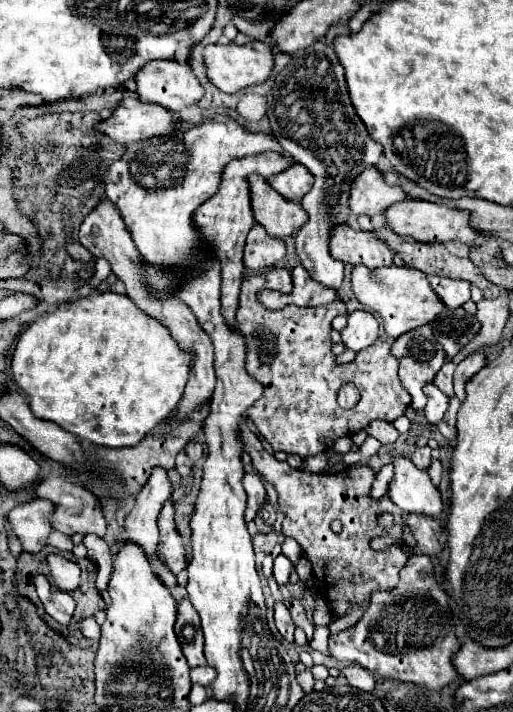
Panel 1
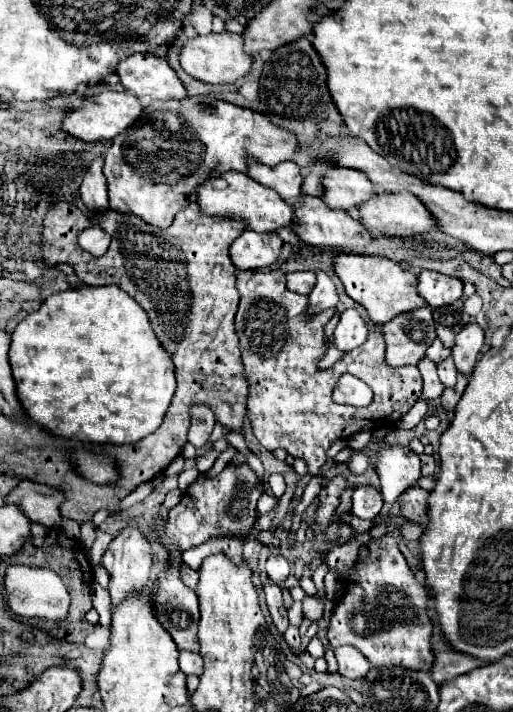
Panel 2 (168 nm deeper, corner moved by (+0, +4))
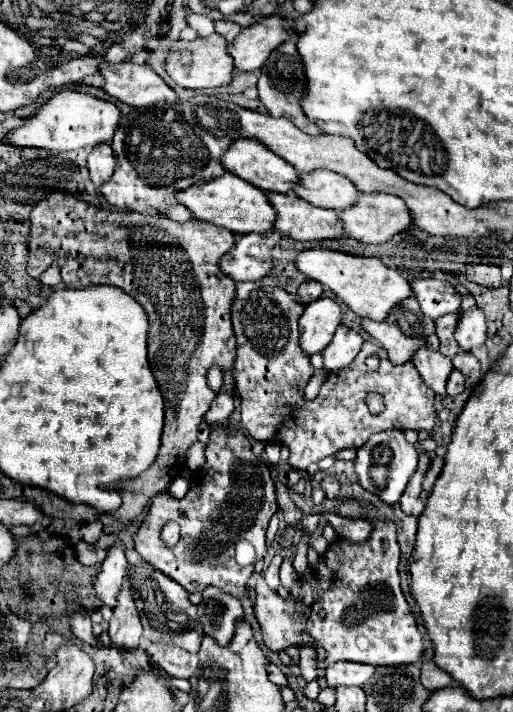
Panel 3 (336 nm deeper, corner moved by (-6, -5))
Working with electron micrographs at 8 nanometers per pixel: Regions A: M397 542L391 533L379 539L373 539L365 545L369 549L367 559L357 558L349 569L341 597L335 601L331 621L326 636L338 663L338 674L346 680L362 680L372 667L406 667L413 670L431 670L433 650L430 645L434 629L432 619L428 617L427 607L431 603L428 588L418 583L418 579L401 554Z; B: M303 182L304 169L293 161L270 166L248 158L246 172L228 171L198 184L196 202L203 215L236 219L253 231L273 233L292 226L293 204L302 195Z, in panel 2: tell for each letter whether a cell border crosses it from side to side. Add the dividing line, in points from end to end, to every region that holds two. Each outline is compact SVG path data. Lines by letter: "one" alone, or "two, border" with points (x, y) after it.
A: two, border (333, 647), (344, 644), (354, 646), (372, 666)
B: two, border (246, 172), (248, 176), (258, 183), (272, 188), (285, 201), (293, 203)

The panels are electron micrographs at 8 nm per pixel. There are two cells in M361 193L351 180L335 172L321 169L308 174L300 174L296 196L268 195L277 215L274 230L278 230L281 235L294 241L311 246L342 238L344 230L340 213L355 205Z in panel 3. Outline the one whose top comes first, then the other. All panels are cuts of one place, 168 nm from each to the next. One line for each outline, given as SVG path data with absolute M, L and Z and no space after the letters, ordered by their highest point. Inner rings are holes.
M314 170L300 174L296 195L313 206L344 212L356 204L360 190L347 177L328 170Z
M268 195L277 219L275 229L281 235L303 244L317 246L344 237L340 213L313 206L296 196Z

